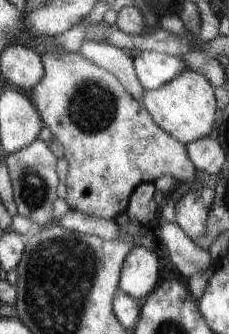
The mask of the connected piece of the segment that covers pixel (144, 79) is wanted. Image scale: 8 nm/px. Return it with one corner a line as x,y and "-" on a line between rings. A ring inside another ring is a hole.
137,51
133,53
134,69
145,90
155,90
177,76
186,64
176,56
157,51

